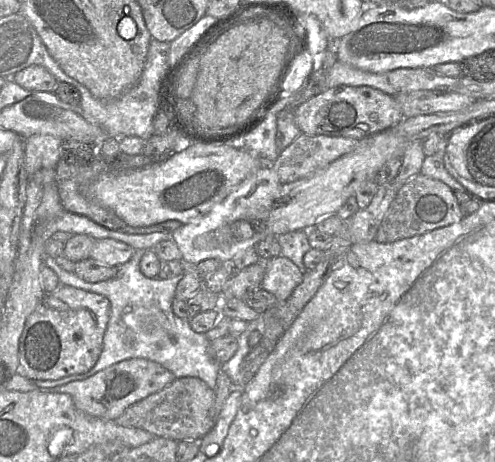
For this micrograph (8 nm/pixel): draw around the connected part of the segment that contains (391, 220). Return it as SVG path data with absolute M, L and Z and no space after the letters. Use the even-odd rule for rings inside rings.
M418 174L398 190L377 230L375 240L379 243L391 243L422 235L455 224L461 221L463 217L452 189L437 179Z

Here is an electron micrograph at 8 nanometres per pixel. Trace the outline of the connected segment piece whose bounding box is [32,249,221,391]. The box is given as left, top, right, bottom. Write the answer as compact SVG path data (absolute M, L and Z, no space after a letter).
M137 249L131 259L117 266L114 278L102 282L88 282L74 272L62 269L53 257L46 256L44 265L59 277L61 285L73 286L107 297L110 301L110 319L104 335L103 348L96 364L89 371L57 380L32 380L39 388L52 388L75 380L84 380L123 360L145 358L159 363L176 378L197 377L215 391L221 364L211 355L211 342L205 334L192 330L187 320L177 317L172 310L175 291L183 274L169 279L148 278L140 270L140 260L148 250Z

